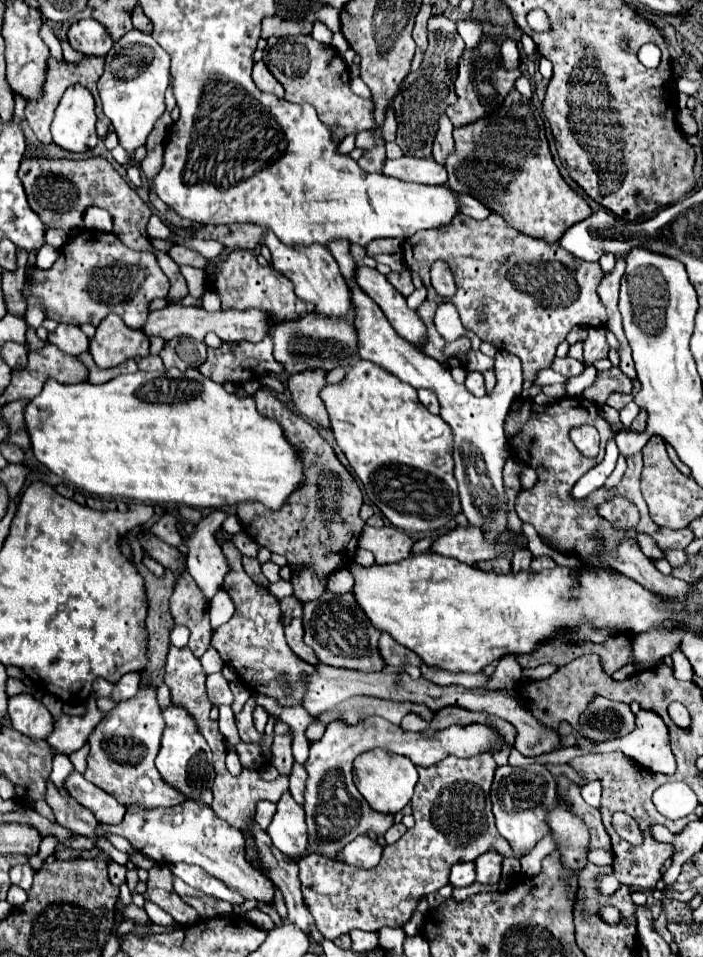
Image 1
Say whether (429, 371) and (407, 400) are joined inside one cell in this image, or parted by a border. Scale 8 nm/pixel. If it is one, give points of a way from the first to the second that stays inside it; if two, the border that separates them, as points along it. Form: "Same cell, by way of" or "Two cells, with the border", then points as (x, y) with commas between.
Two cells, with the border (359, 359), (367, 360), (386, 368), (389, 373), (392, 373), (401, 381), (418, 390)

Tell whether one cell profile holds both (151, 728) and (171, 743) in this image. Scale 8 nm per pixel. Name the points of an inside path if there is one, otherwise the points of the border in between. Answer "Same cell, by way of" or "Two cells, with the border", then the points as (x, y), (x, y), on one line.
Two cells, with the border (162, 712), (165, 728), (162, 734), (160, 749), (155, 759), (155, 765), (163, 781), (169, 787), (173, 787), (173, 789), (181, 793), (186, 800)

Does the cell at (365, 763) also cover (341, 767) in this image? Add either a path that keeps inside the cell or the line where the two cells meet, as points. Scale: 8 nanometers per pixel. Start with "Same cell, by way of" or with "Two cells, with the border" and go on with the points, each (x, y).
Two cells, with the border (368, 803), (359, 793), (352, 778), (354, 760), (361, 753), (376, 748), (404, 755)

